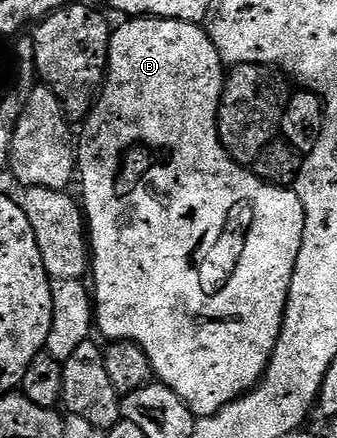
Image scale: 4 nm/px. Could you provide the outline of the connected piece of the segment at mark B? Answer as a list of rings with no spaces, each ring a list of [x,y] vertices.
[[[130,18],[118,31],[116,28],[112,32],[107,78],[93,104],[93,110],[84,120],[85,132],[79,135],[79,150],[76,152],[79,183],[81,179],[80,198],[87,220],[87,239],[91,244],[91,295],[95,300],[96,330],[101,330],[109,341],[130,339],[132,343],[137,343],[143,353],[147,353],[154,376],[179,393],[179,397],[197,417],[214,415],[220,407],[225,407],[232,399],[255,387],[265,374],[265,366],[281,332],[281,319],[285,315],[285,302],[305,228],[303,205],[296,190],[264,183],[248,166],[236,163],[225,152],[217,132],[217,110],[221,104],[226,74],[226,68],[204,26],[184,23],[182,19]]]

